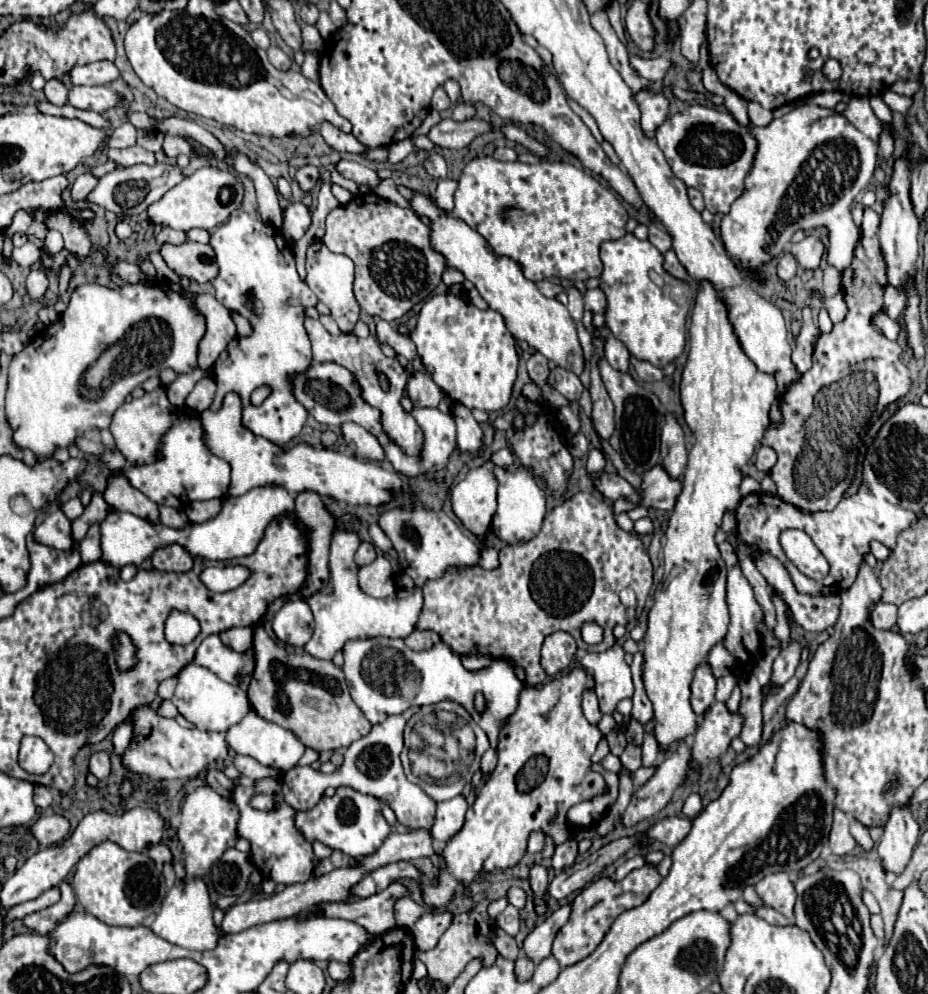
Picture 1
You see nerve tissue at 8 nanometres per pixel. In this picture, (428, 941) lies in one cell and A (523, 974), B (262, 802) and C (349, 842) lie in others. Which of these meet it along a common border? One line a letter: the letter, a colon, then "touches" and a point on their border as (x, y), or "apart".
A: apart
B: apart
C: apart

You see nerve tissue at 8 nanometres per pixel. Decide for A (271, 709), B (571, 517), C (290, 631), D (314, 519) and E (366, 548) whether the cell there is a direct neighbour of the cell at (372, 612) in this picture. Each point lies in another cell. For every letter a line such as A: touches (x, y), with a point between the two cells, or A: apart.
A: touches (315, 656)
B: touches (421, 608)
C: touches (313, 622)
D: touches (328, 553)
E: touches (354, 556)

